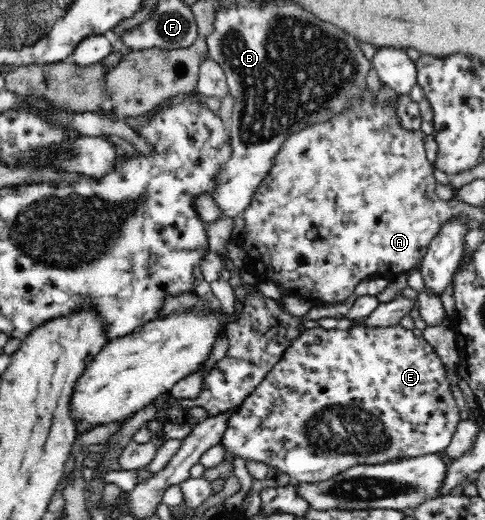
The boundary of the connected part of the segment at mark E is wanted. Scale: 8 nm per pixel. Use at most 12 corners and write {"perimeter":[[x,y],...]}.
{"perimeter":[[398,324],[317,326],[225,451],[292,481],[438,454],[460,410]]}

